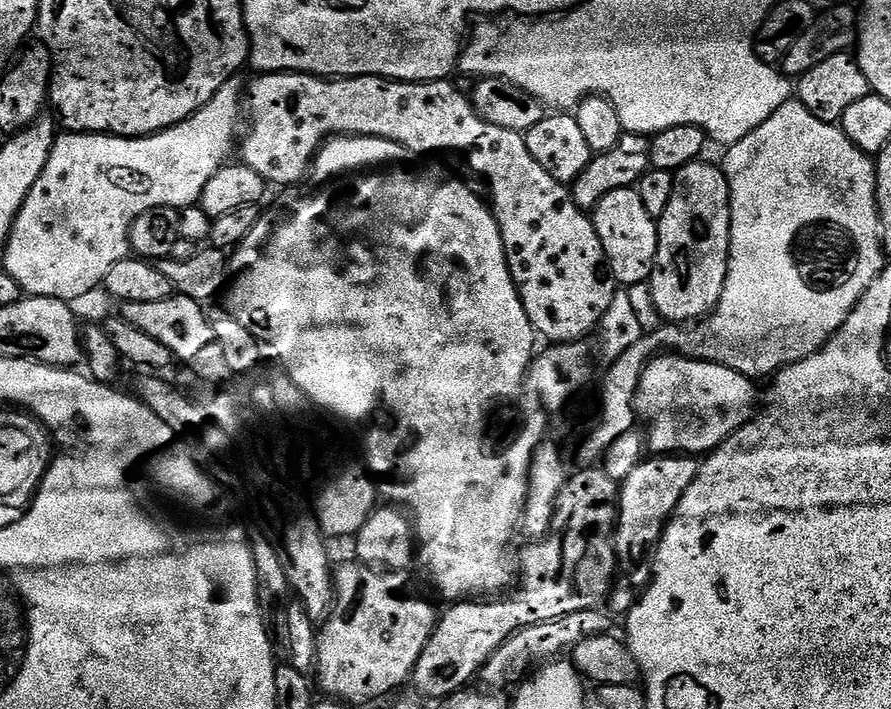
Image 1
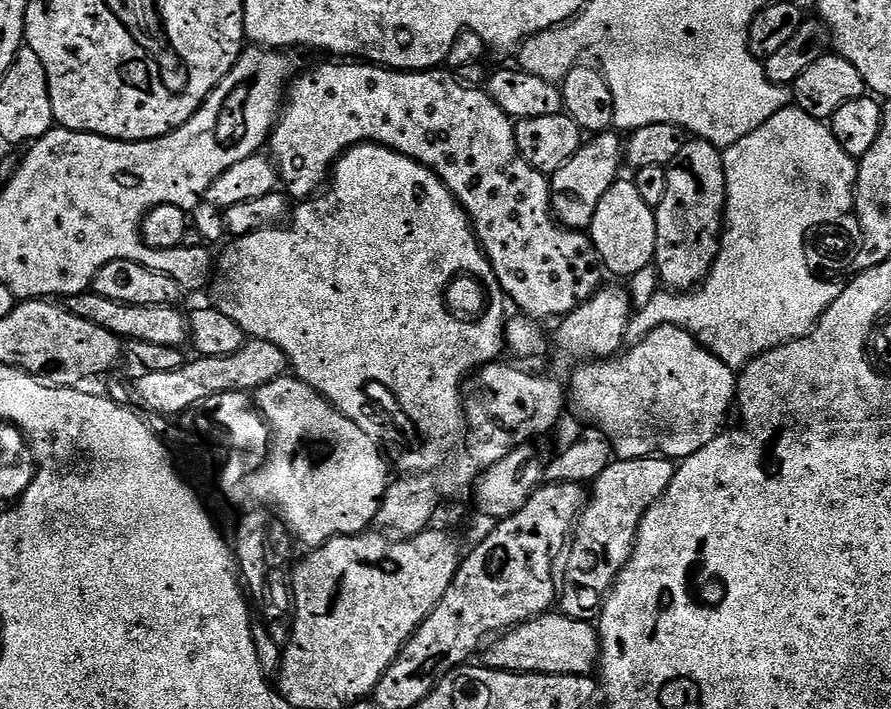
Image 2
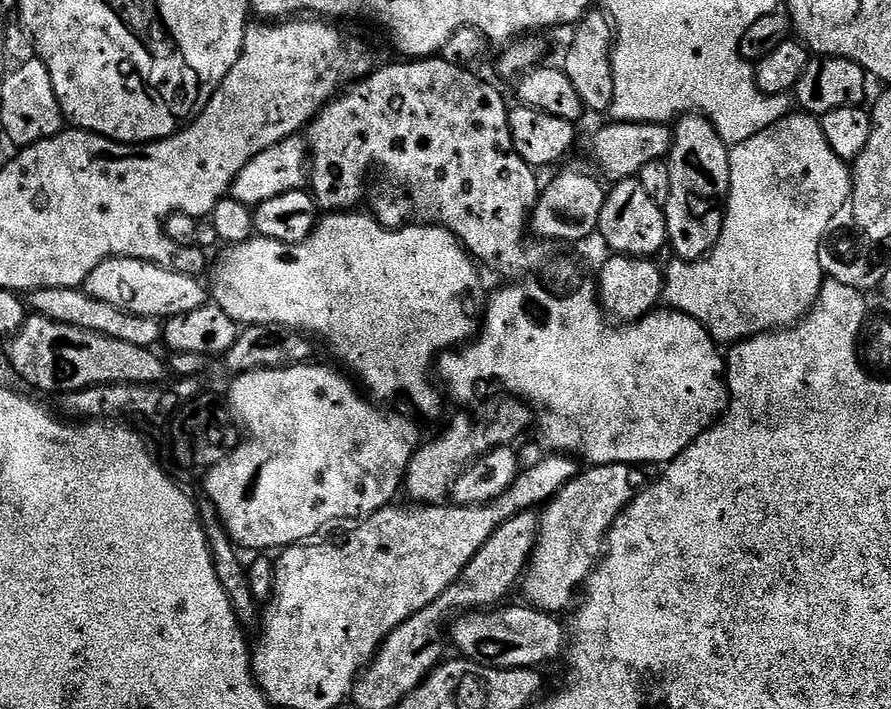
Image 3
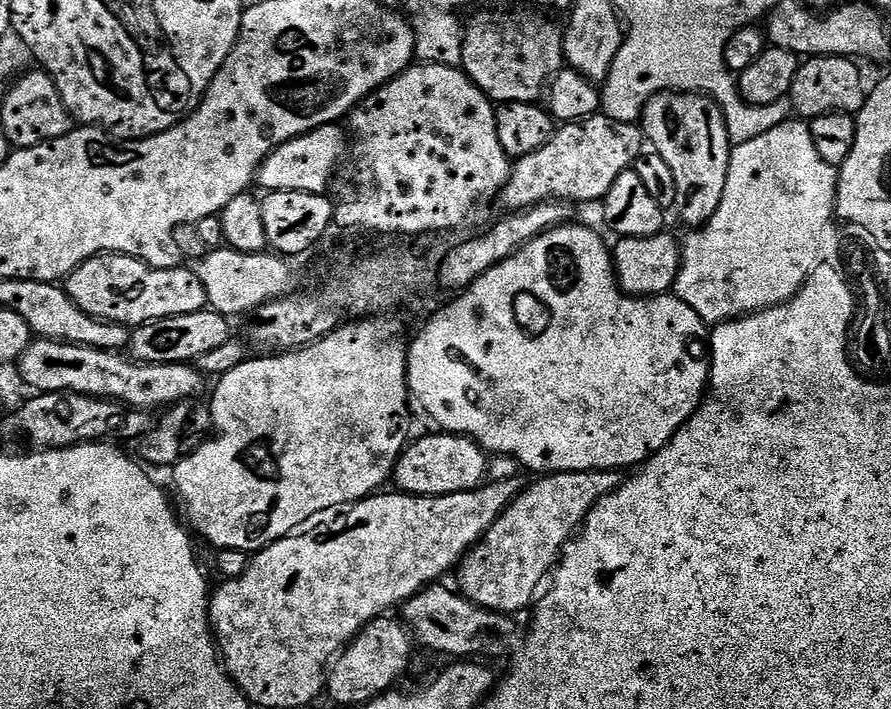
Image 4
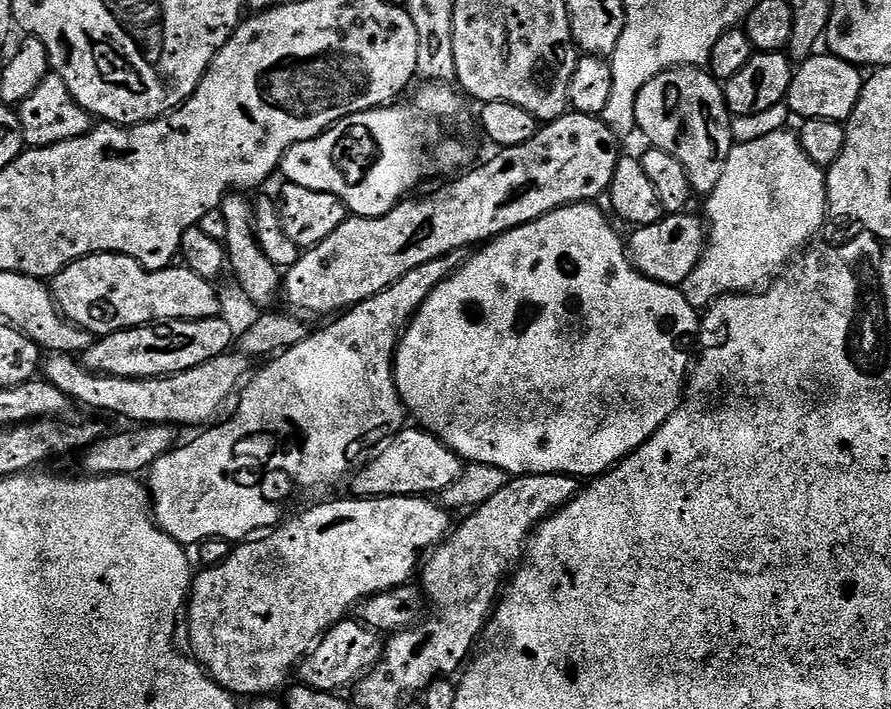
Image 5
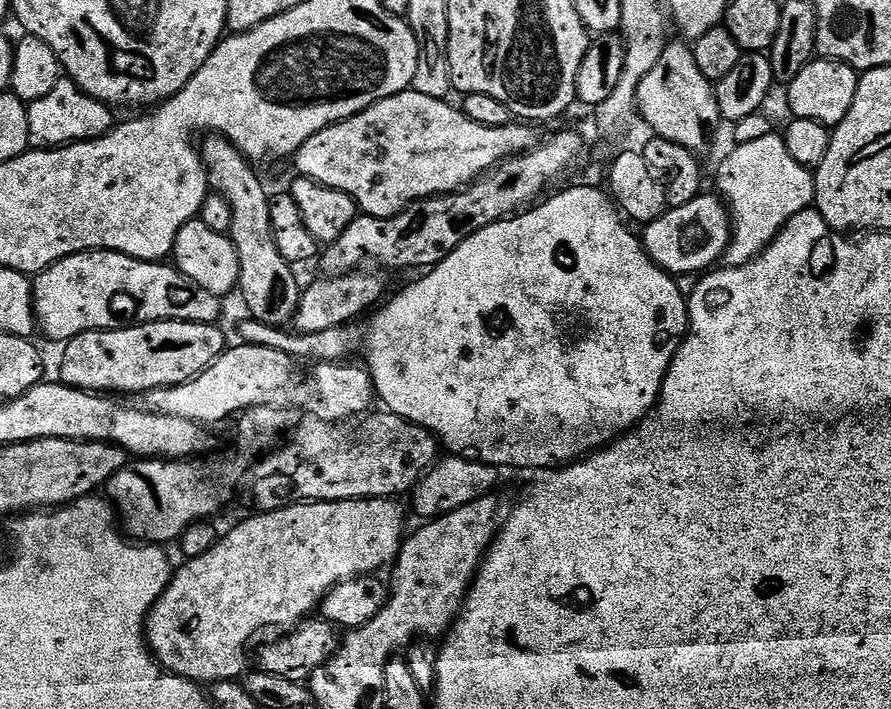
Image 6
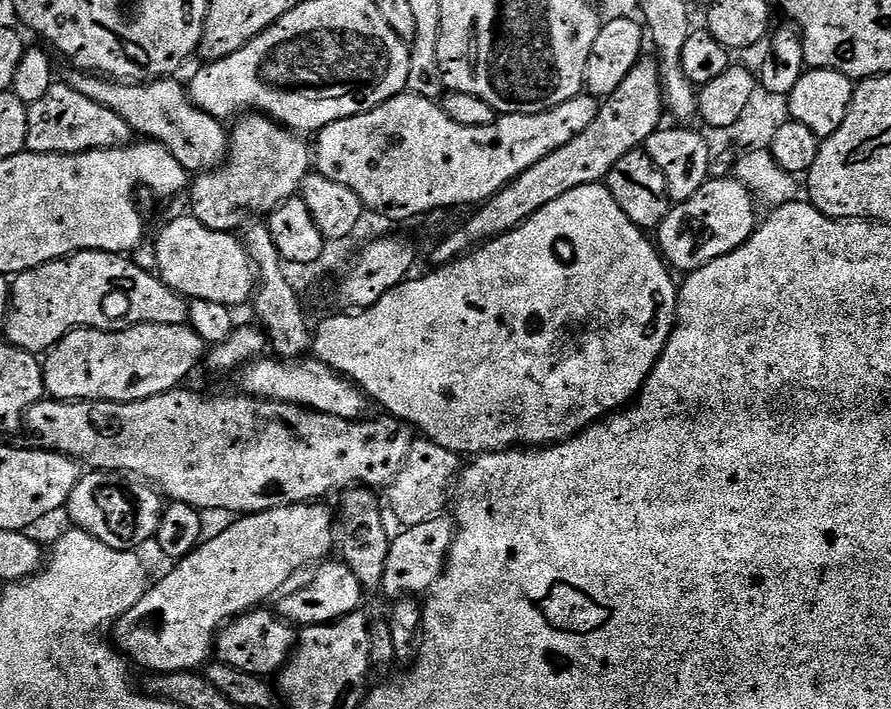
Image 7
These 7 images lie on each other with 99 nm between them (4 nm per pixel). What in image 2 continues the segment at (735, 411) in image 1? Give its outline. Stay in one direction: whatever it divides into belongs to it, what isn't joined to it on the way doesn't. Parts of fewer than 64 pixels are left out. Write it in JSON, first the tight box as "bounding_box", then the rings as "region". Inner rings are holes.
{"bounding_box":[570,324,738,462],"region":[[[669,324],[654,330],[645,340],[631,345],[627,350],[605,360],[585,363],[583,366],[577,367],[573,372],[576,373],[572,376],[572,386],[570,382],[571,403],[576,403],[590,419],[597,420],[605,428],[603,431],[610,437],[610,443],[615,455],[622,460],[636,460],[639,456],[663,456],[673,462],[679,462],[690,454],[698,454],[698,450],[702,450],[702,446],[714,442],[714,438],[725,431],[726,425],[729,423],[729,421],[727,422],[728,411],[731,408],[733,411],[734,401],[738,396],[738,376],[734,369],[726,366],[726,362],[719,360],[713,352],[706,351],[685,328],[670,326]]]}

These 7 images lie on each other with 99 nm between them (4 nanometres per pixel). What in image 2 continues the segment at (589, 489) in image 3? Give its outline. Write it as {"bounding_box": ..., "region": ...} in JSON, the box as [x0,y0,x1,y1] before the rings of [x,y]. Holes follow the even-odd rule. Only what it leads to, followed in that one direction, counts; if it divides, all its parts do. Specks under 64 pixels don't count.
{"bounding_box":[558,456,677,622],"region":[[[639,456],[636,460],[616,458],[606,466],[606,470],[602,470],[600,477],[591,485],[591,499],[585,503],[574,525],[574,539],[571,541],[567,556],[569,555],[568,580],[576,588],[570,589],[565,596],[563,593],[559,597],[558,608],[563,615],[589,622],[599,617],[602,607],[602,596],[599,596],[599,592],[607,594],[612,591],[616,579],[619,578],[620,572],[628,565],[628,559],[632,556],[632,547],[636,544],[636,531],[646,510],[650,510],[650,506],[654,506],[654,502],[658,502],[662,494],[668,491],[676,470],[677,465],[663,456]]]}

